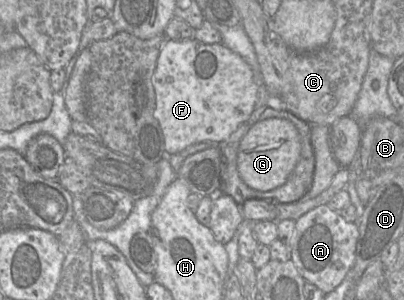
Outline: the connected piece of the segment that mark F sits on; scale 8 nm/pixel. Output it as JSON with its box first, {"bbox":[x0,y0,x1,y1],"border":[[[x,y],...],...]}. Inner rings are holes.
{"bbox":[152,37,258,155],"border":[[[194,37],[166,39],[152,76],[155,91],[154,117],[164,136],[164,149],[170,155],[200,142],[223,142],[249,119],[255,109],[258,85],[249,64],[222,43],[206,44]]]}

